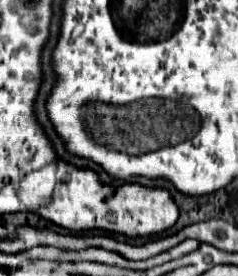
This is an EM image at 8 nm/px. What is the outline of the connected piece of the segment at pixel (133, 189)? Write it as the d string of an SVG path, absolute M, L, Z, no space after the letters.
M59 161L59 187L49 205L37 209L37 213L67 231L105 229L123 233L127 237L153 235L175 225L179 207L165 187L145 187L141 183L109 185L99 179L99 173L89 167L75 167L67 161Z

